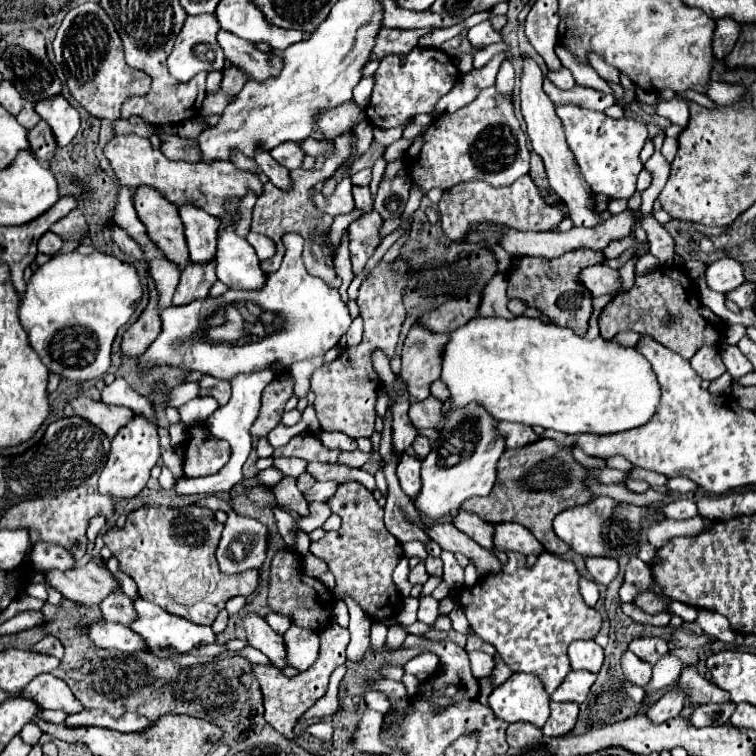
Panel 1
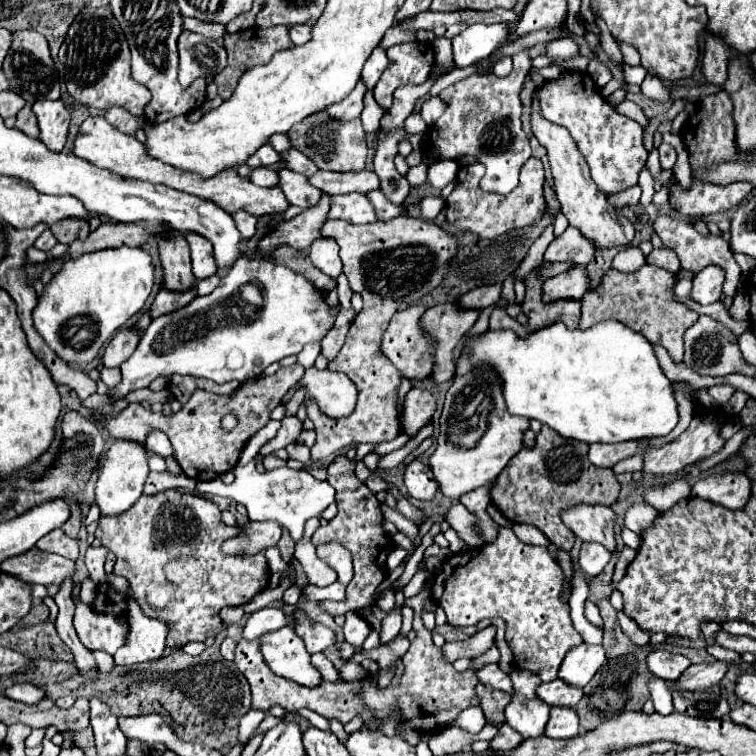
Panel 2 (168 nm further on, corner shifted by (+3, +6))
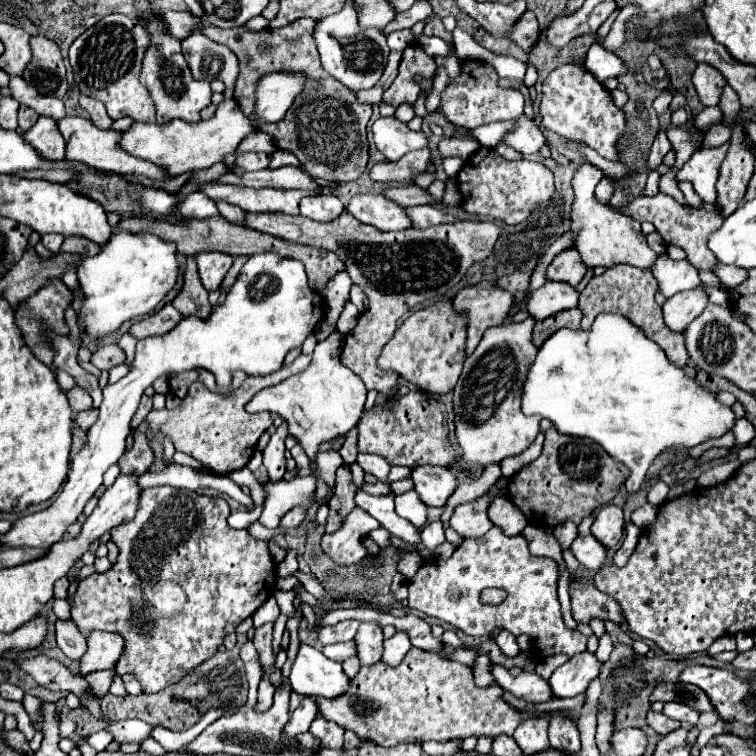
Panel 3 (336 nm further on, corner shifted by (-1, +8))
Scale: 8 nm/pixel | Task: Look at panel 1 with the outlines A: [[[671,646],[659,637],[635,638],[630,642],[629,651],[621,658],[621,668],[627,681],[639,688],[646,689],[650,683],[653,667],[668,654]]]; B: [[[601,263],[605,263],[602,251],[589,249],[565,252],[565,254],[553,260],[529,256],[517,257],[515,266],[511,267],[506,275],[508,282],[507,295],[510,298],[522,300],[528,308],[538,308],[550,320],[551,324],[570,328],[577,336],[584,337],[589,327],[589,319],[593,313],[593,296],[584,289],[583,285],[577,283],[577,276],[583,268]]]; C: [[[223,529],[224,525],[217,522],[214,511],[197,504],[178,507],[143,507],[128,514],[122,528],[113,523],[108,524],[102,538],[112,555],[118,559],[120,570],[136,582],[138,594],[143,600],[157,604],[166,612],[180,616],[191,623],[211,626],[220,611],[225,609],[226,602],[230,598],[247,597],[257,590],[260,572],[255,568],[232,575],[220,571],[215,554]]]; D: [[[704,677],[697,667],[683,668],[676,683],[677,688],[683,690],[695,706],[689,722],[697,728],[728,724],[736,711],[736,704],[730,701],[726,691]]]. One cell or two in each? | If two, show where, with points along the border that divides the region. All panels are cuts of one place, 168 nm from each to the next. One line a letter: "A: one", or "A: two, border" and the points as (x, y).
A: two, border (629, 651), (632, 651), (653, 666)
B: one
C: one
D: two, border (729, 701), (708, 702), (695, 706)

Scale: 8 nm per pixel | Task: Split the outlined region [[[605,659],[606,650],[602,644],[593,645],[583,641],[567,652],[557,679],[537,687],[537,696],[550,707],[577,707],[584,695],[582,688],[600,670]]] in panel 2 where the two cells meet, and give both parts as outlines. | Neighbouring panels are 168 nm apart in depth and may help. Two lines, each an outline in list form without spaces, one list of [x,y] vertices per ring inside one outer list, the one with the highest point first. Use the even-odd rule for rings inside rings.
[[[583,643],[574,646],[567,652],[559,668],[558,677],[568,685],[582,689],[600,670],[606,659],[606,650],[602,644]]]
[[[557,677],[557,679],[542,683],[537,687],[536,694],[543,700],[543,703],[547,703],[550,707],[565,706],[575,708],[581,701],[584,692],[578,686],[568,685],[567,682]]]

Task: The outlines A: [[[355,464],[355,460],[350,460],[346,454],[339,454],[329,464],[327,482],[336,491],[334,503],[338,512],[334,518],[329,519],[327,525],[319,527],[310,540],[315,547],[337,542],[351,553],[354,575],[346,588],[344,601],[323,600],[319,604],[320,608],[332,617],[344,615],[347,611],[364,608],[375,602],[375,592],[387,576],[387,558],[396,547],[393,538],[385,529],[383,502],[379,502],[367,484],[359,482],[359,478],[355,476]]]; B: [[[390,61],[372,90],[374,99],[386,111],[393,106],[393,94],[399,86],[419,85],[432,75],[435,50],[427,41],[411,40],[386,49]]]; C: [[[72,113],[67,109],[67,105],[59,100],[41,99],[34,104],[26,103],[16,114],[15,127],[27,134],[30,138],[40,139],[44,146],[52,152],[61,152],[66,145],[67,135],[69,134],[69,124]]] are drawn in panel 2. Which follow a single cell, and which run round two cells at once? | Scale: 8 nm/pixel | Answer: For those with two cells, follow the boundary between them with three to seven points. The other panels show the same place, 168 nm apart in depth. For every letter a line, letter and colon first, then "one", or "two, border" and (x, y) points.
A: one
B: one
C: two, border (32, 105), (31, 109), (40, 138)

